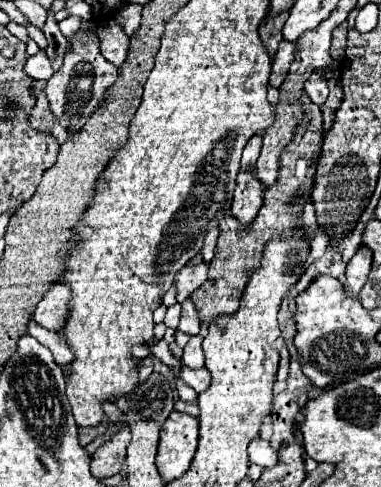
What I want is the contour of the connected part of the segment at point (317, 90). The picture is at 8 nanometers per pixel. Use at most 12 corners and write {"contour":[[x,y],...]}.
{"contour":[[318,73],[306,81],[312,103],[322,105],[328,99],[328,83]]}

